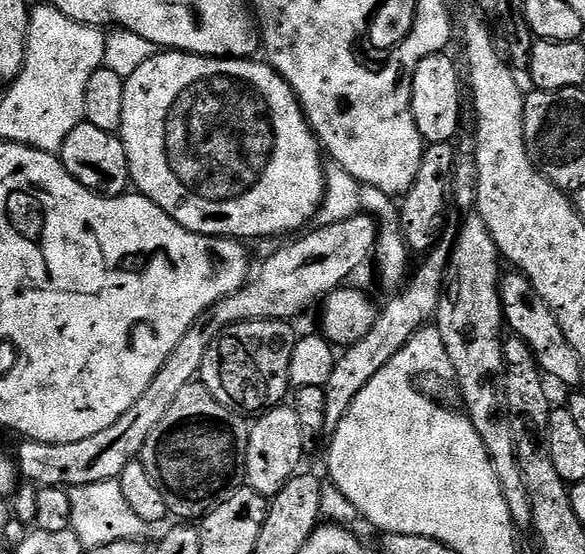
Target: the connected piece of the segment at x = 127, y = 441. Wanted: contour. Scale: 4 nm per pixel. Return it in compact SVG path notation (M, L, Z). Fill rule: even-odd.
M360 213L349 220L337 221L335 224L325 224L316 226L316 231L302 234L293 243L283 245L268 260L260 262L253 277L248 278L247 283L237 293L217 301L193 325L189 325L189 333L181 337L177 349L169 353L169 361L161 365L157 377L149 381L149 389L133 401L131 408L120 417L109 429L101 429L101 433L93 433L85 441L69 441L68 443L33 443L30 441L20 442L19 455L17 453L17 471L28 484L35 487L61 487L73 488L81 485L97 485L97 481L109 481L118 479L121 473L125 473L125 465L136 462L140 458L143 446L149 441L153 429L157 429L158 423L165 418L165 413L169 413L169 408L173 405L173 400L185 389L185 385L196 382L199 379L199 370L205 361L205 353L213 341L217 341L219 334L227 327L232 327L238 323L252 323L253 321L295 321L295 318L302 313L306 307L318 304L327 298L330 291L344 286L347 279L354 271L359 271L363 266L368 266L369 260L375 254L375 241L379 238L381 230L380 224L372 216Z

